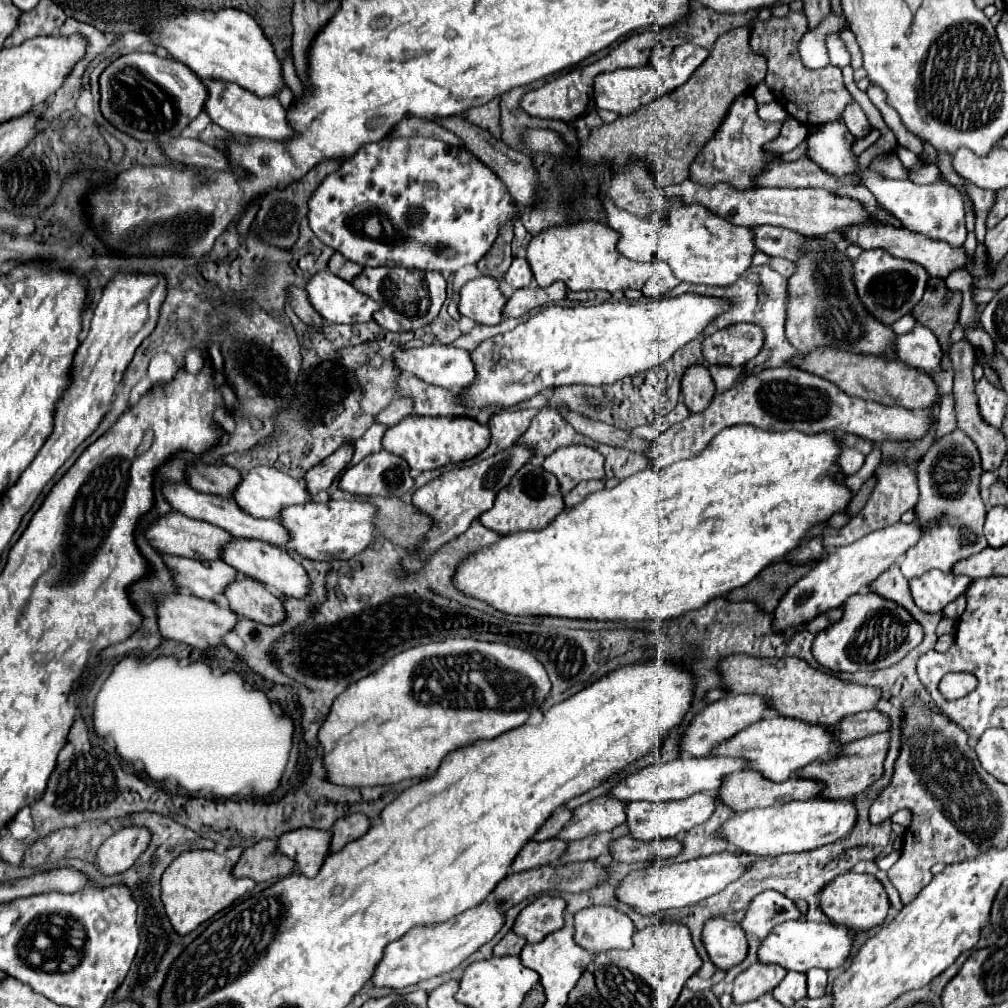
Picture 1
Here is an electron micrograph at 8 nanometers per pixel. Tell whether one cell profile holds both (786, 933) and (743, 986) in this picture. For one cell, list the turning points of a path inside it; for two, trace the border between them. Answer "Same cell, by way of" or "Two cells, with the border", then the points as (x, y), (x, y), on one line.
Two cells, with the border (759, 960), (762, 963), (773, 963), (777, 966), (783, 967), (787, 972)

